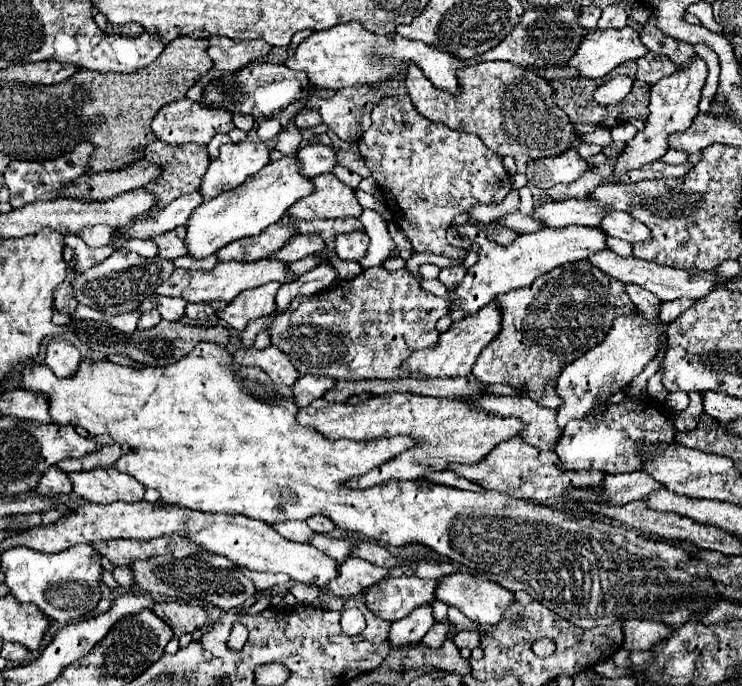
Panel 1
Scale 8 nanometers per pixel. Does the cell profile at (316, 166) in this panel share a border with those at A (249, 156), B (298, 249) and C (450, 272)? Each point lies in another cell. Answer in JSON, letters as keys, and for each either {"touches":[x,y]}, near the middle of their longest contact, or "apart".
{"A":"apart","B":"apart","C":"apart"}

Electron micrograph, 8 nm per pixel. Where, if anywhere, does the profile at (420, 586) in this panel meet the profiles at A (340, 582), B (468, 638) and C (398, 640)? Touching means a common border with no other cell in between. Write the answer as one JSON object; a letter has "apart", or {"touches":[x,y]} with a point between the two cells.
{"A":{"touches":[374,584]},"B":"apart","C":{"touches":[411,611]}}

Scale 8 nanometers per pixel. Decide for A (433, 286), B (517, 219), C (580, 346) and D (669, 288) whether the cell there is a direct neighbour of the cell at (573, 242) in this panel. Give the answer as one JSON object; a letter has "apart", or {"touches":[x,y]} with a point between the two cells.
{"A":{"touches":[450,299]},"B":{"touches":[533,231]},"C":{"touches":[538,276]},"D":{"touches":[596,251]}}

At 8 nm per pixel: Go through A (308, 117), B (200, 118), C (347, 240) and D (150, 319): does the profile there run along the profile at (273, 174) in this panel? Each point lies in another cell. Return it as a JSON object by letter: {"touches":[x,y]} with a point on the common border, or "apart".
{"A":"apart","B":"apart","C":"apart","D":"apart"}

